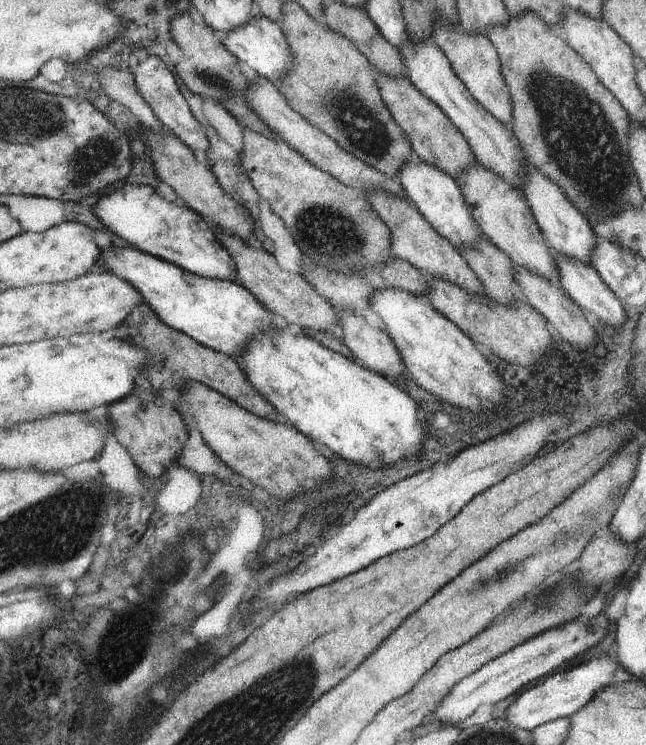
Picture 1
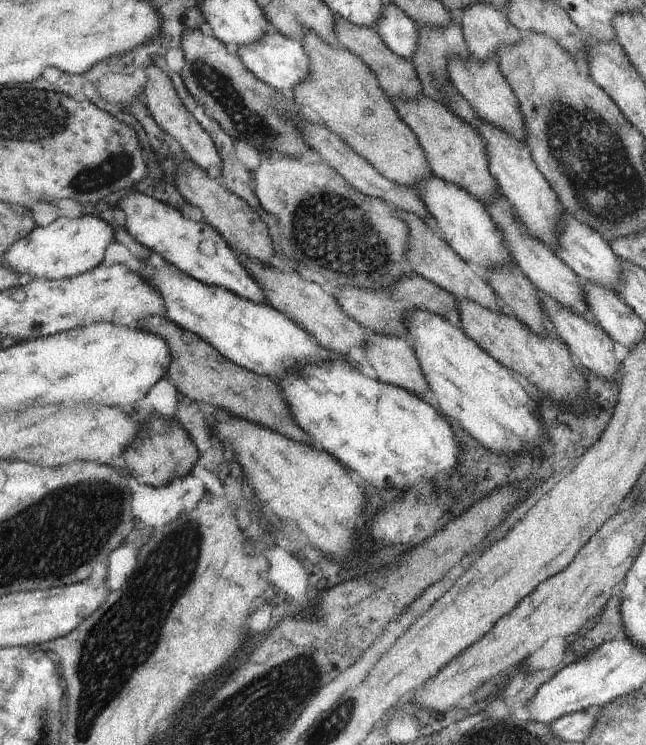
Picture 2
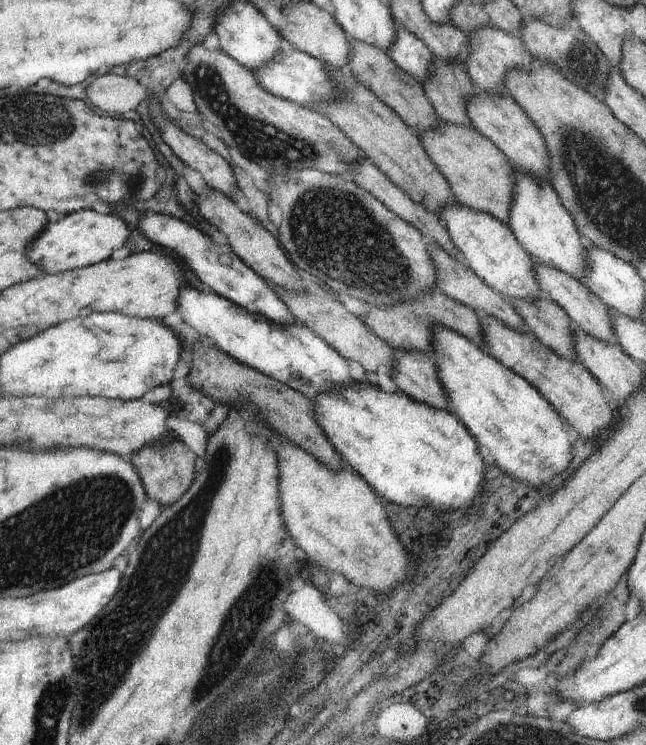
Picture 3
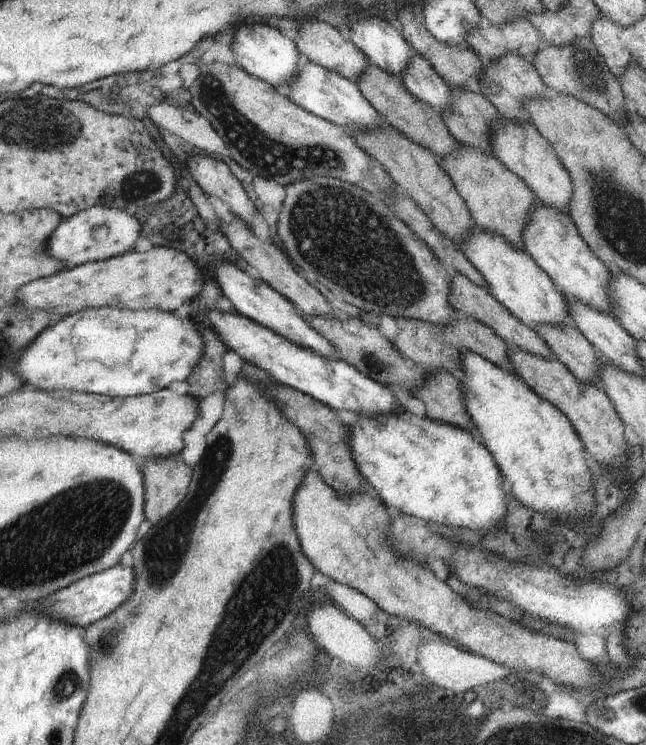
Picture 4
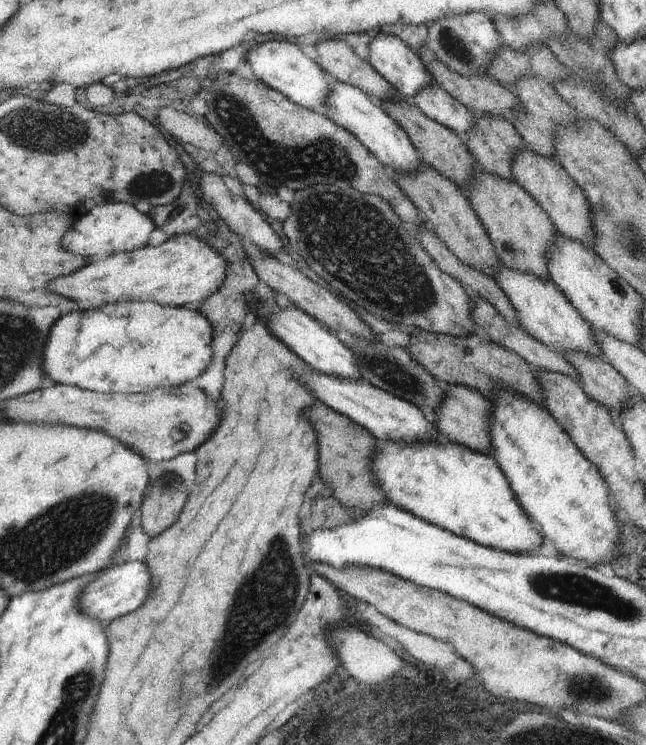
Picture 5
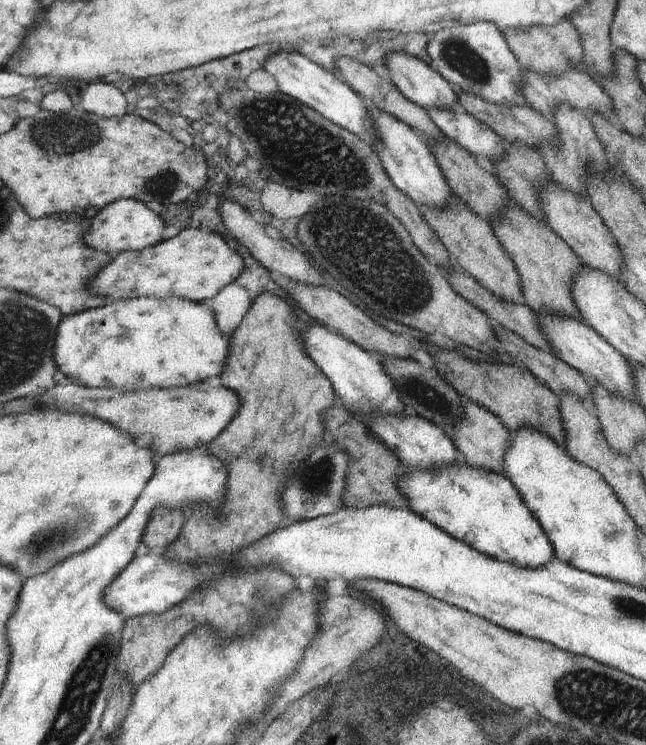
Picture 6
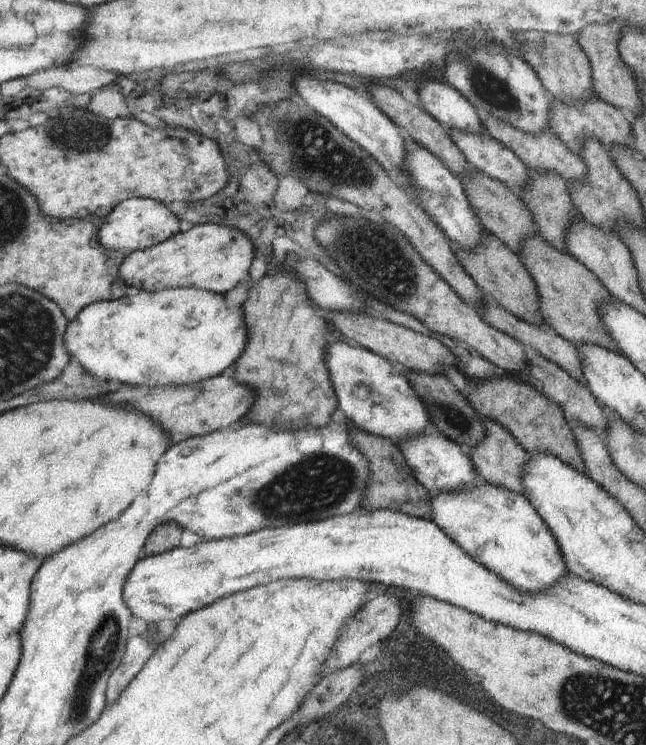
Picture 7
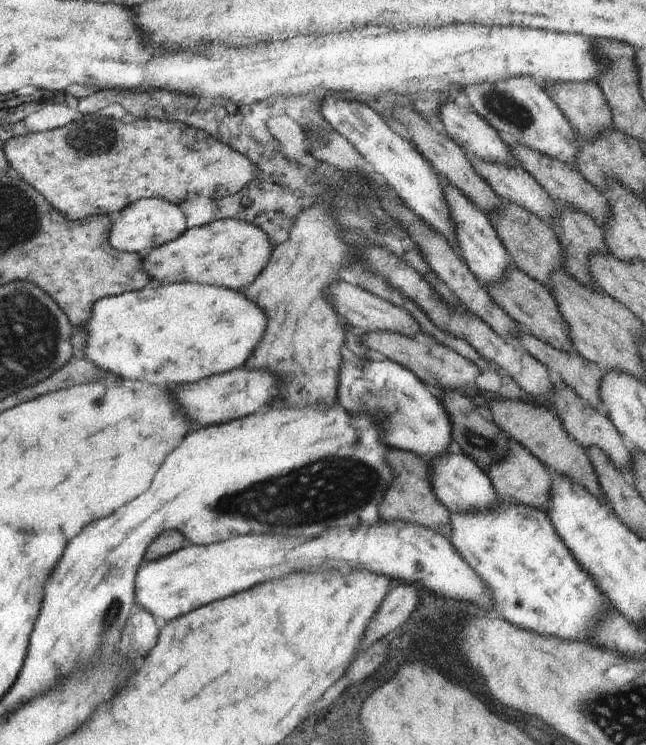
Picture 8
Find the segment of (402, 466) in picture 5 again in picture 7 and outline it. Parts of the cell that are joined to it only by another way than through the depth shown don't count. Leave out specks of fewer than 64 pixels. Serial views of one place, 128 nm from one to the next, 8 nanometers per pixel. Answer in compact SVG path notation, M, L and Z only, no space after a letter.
M480 480L476 486L470 486L470 488L448 489L438 494L430 493L430 508L432 509L431 520L466 554L470 555L474 562L480 562L482 566L492 570L496 576L500 576L514 590L522 594L544 592L569 574L552 531L523 494Z

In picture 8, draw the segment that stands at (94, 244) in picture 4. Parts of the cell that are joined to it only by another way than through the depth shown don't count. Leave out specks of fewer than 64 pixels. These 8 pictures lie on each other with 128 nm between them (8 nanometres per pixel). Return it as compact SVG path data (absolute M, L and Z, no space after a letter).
M158 198L138 200L132 206L126 206L120 212L120 218L114 222L114 226L112 226L112 248L146 256L152 248L176 240L178 236L184 234L186 229L186 216L178 206L168 204L164 200L158 200Z

